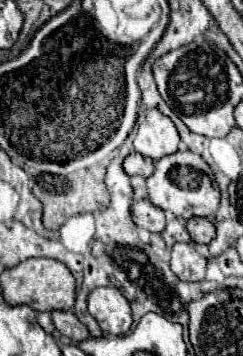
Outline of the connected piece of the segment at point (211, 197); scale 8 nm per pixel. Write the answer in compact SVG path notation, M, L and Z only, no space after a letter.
M175 152L155 162L153 176L147 178L149 200L167 212L173 212L177 218L195 218L205 216L211 218L219 208L219 186L213 180L213 172L207 162L193 152Z

